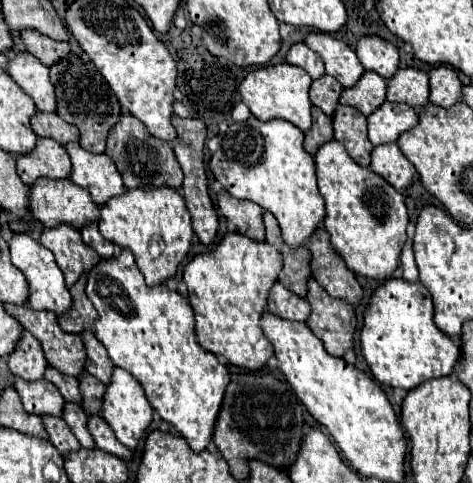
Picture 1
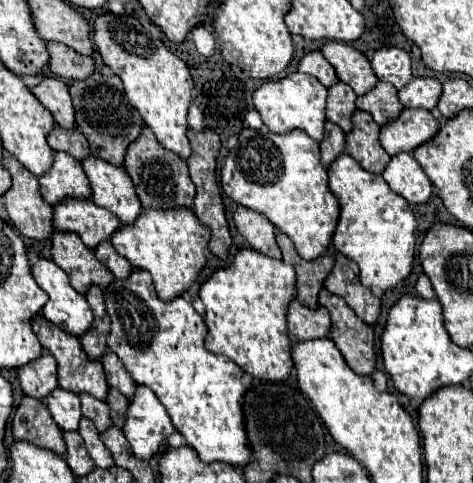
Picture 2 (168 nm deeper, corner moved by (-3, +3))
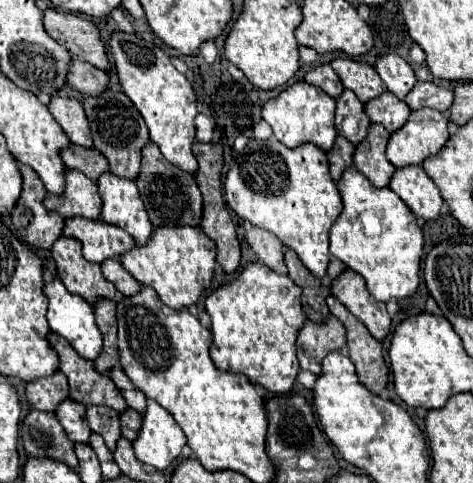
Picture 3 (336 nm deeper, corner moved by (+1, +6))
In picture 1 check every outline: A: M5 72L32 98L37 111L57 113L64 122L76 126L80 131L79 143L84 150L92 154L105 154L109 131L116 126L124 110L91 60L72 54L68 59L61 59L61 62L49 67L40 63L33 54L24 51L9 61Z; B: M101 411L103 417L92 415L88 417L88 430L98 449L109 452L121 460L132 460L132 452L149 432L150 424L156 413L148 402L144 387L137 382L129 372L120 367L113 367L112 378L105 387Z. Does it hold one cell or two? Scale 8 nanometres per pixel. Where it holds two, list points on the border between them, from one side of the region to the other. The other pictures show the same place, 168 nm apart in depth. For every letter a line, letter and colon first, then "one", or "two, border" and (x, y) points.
A: two, border (49, 67), (48, 75), (54, 87), (57, 112)
B: two, border (103, 417), (115, 437), (132, 451)

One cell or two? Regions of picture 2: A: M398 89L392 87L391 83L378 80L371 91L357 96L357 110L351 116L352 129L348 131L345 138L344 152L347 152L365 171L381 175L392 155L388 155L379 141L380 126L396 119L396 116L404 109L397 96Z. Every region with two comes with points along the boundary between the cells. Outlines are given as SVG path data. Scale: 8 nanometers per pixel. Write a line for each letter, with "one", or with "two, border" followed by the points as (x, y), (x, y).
A: two, border (357, 110), (360, 109), (368, 112), (379, 126)

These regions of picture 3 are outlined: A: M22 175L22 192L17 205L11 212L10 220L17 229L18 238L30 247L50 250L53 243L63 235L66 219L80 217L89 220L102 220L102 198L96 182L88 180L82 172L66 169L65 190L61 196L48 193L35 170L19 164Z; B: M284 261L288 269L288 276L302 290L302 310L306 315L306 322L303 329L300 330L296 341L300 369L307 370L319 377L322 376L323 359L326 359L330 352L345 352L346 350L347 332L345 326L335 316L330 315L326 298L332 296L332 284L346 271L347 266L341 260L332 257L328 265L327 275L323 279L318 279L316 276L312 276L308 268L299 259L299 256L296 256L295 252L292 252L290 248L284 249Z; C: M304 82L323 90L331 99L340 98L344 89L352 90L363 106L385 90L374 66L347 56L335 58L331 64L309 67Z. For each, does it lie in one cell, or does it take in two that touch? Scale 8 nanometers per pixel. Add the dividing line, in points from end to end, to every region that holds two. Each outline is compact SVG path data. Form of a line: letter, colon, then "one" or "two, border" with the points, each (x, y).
A: two, border (48, 193), (43, 203), (50, 210), (57, 212), (65, 219)
B: two, border (329, 314), (327, 319), (321, 323), (306, 319)
C: two, border (330, 64), (337, 76), (344, 88)

